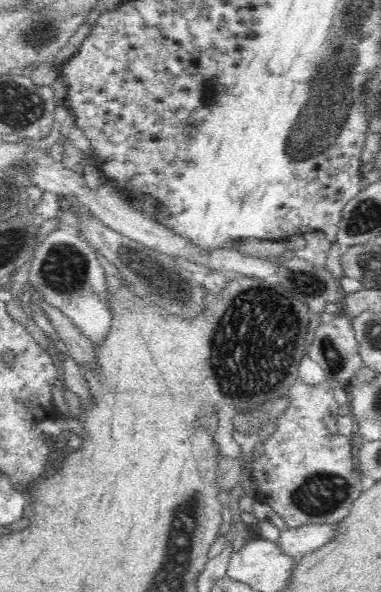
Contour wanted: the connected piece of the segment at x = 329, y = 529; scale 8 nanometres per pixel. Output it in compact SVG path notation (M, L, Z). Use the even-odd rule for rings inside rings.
M338 523L309 524L298 529L287 528L280 531L280 536L275 543L282 553L299 559L334 539L336 530L338 530Z

